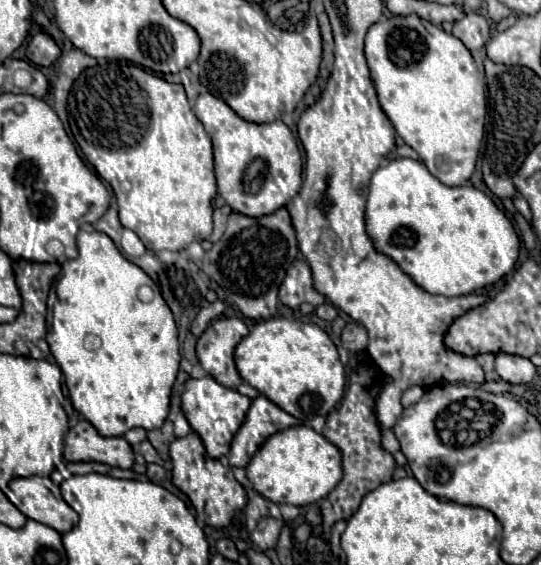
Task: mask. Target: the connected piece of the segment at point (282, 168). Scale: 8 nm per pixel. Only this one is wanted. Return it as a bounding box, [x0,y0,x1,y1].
[193,93,303,217]

